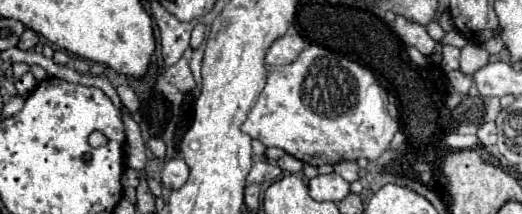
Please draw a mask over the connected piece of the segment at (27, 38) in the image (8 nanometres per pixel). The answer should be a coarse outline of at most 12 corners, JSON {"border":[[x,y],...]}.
{"border":[[24,30],[18,40],[20,50],[30,50],[38,44],[32,30]]}

